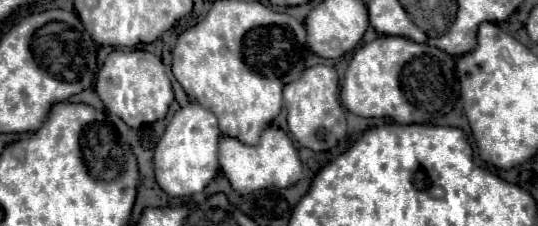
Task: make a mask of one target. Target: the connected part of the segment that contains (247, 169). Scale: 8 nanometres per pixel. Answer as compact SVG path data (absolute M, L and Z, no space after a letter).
M269 126L257 146L247 146L231 136L223 136L219 140L219 164L233 190L239 194L251 194L263 188L289 188L303 178L297 148L293 146L291 138L277 126Z

